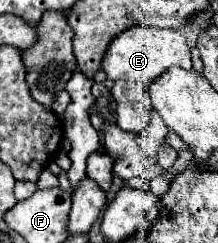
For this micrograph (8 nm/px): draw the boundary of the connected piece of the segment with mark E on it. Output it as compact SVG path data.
M130 27L128 31L120 33L114 43L108 47L102 69L106 71L108 79L114 81L114 101L116 101L116 121L118 127L124 131L144 133L150 125L150 83L166 73L170 67L182 67L186 71L192 69L190 61L190 45L180 31L172 29L150 29L150 27Z

